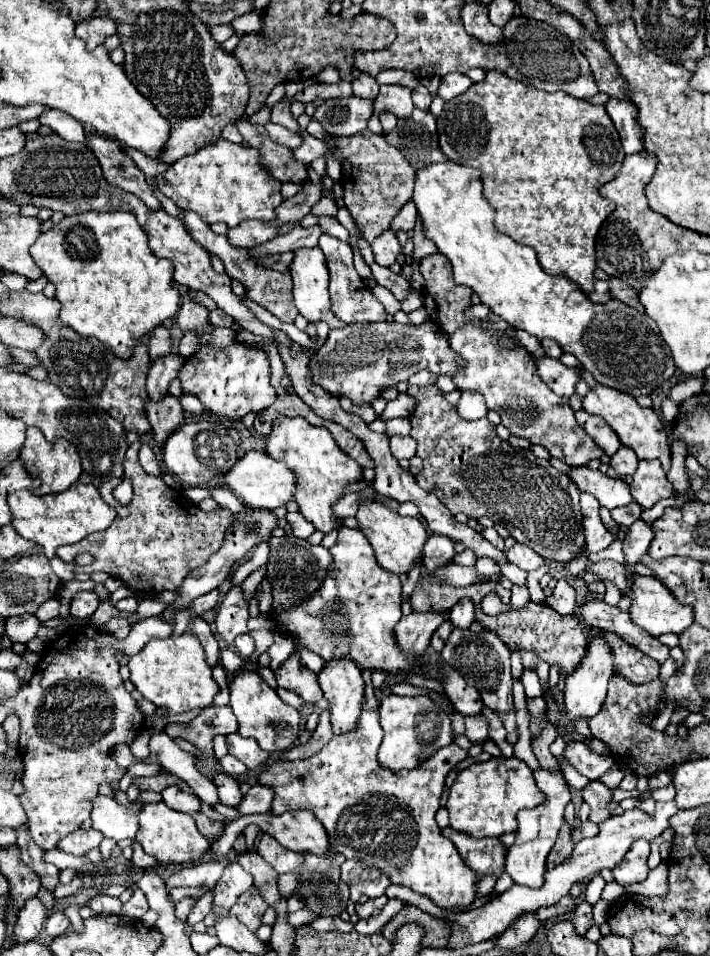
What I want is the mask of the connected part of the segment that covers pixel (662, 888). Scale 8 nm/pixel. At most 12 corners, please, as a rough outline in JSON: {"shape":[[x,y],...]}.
{"shape":[[667,865],[649,871],[647,879],[625,885],[645,897],[667,893]]}

